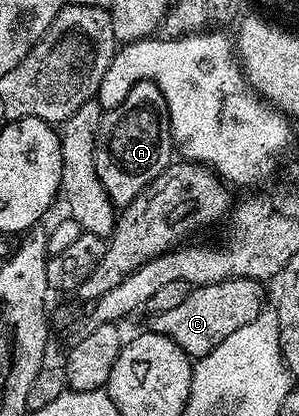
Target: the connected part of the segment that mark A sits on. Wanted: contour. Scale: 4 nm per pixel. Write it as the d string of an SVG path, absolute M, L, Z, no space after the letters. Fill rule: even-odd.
M142 82L139 86L134 86L128 96L116 108L105 111L100 124L100 132L96 140L96 176L100 176L100 184L104 184L104 192L115 204L121 208L132 204L140 192L144 192L146 186L150 186L159 178L172 164L172 157L176 147L174 139L170 133L170 113L164 92L155 82Z

